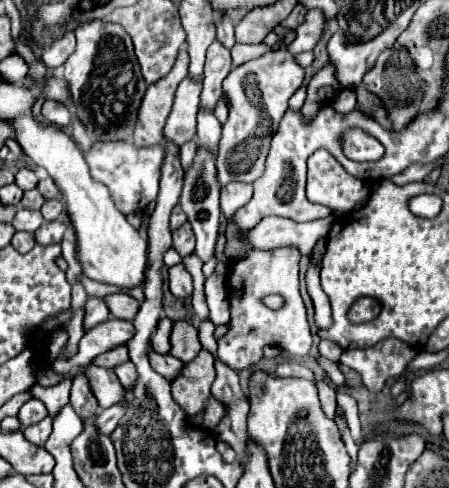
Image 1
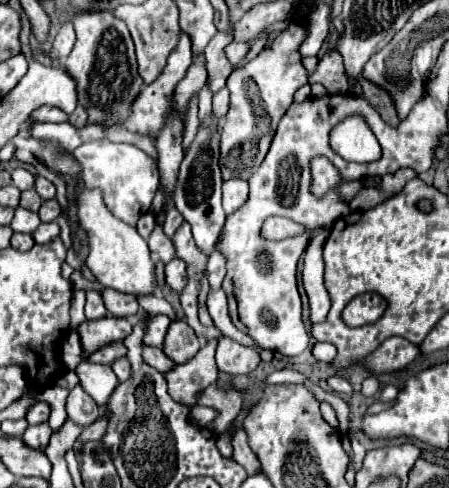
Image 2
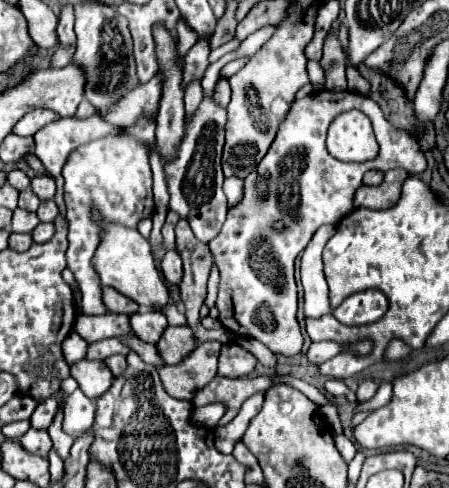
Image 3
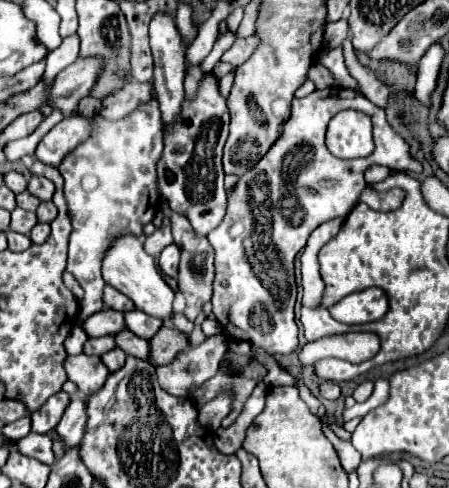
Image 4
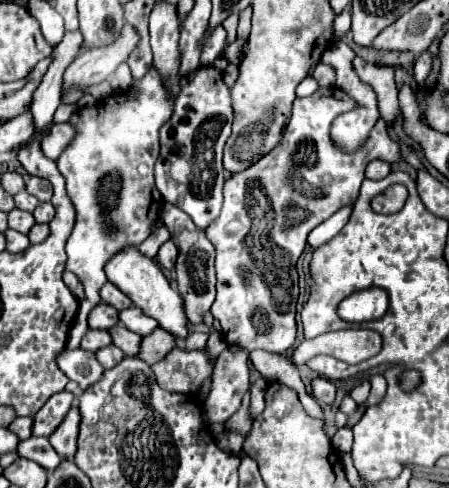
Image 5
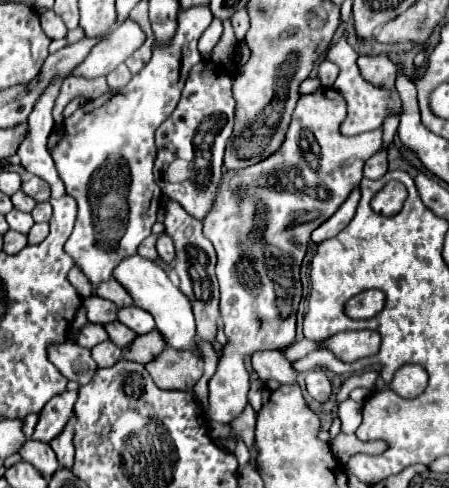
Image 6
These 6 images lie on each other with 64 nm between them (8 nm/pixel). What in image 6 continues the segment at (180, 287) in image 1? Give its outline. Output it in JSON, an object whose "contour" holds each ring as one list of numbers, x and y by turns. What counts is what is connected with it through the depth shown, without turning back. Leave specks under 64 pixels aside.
{"contour":[[160,236,160,240,156,242,156,248,158,248,158,254,162,258,164,264,172,264,174,258,176,258,176,252,174,252,174,244,172,244,172,238,170,236]]}

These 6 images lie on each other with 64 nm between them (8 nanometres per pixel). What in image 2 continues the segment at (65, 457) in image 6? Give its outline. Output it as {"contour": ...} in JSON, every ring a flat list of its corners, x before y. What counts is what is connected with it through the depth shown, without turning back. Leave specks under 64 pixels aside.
{"contour":[[80,384,70,390,66,410,68,410,68,416,72,416,72,420,76,420,76,424,80,426,88,426,96,420,96,416,100,416,98,404,84,392]]}

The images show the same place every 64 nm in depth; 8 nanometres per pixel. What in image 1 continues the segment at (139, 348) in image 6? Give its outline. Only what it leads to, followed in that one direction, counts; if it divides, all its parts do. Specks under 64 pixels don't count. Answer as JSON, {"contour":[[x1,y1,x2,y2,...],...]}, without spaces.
{"contour":[[188,320,174,322,170,354,180,358,180,360,184,360,188,364,190,360,194,360,198,356,200,350,202,350,202,346,200,346,198,330,194,328,194,324,190,324]]}

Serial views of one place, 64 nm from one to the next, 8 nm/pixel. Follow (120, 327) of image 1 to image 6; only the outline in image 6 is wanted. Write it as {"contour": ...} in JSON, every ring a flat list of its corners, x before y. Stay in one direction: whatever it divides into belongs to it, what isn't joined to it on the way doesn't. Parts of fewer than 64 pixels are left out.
{"contour":[[90,296,84,300,84,308,88,314,88,322,92,324,110,324,116,320,116,306,110,300,100,296]]}

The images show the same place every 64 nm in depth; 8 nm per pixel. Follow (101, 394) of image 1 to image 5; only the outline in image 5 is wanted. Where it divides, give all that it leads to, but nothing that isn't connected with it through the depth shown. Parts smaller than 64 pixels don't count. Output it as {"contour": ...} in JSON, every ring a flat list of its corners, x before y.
{"contour":[[66,348,60,354,60,360,56,360,56,362,60,364,60,370,70,380,78,382,78,386,82,390,86,390,92,384,96,384,102,378,102,374,104,374,104,368,96,360,96,356,92,352,82,352,82,348,78,348,76,352]]}

